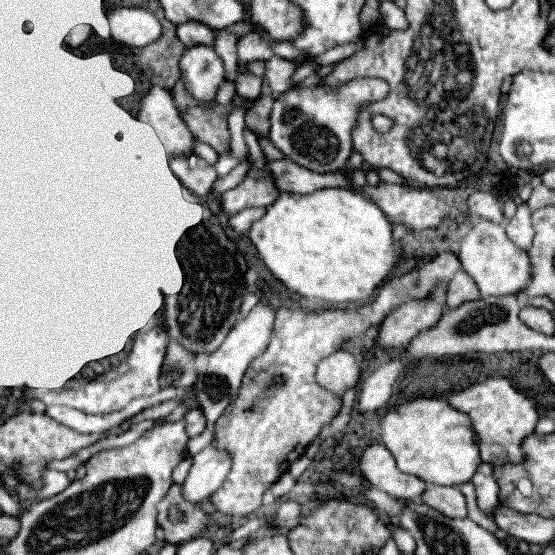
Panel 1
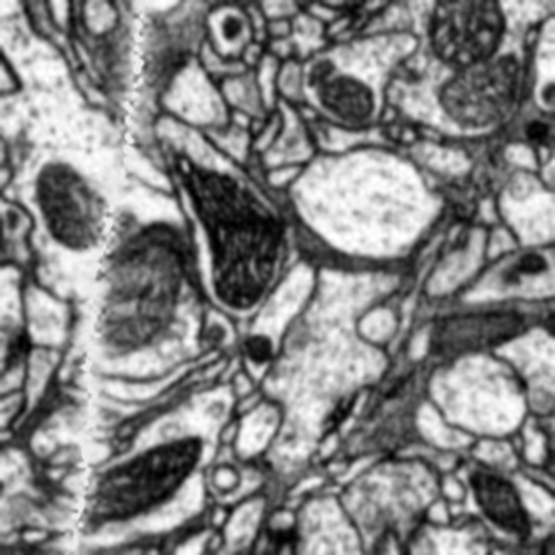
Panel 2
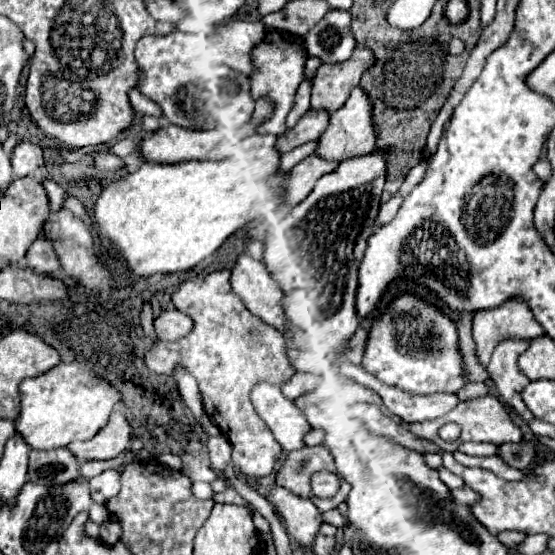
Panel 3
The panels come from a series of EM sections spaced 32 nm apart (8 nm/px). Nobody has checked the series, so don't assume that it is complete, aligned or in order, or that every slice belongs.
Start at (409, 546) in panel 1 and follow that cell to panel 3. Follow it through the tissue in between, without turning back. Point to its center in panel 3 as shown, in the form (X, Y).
(104, 487)

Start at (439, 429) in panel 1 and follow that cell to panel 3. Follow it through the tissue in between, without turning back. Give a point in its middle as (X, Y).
(68, 403)

